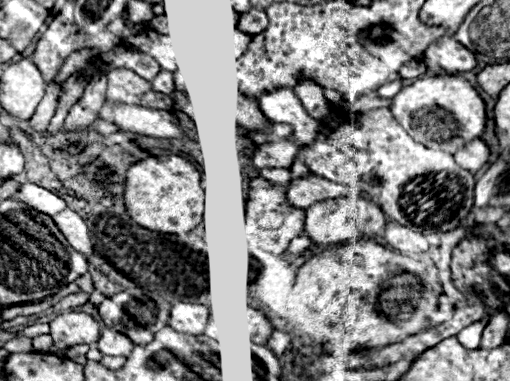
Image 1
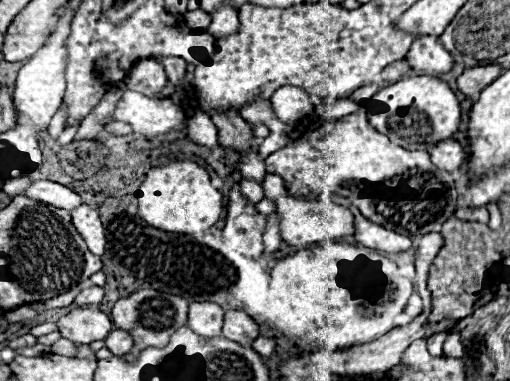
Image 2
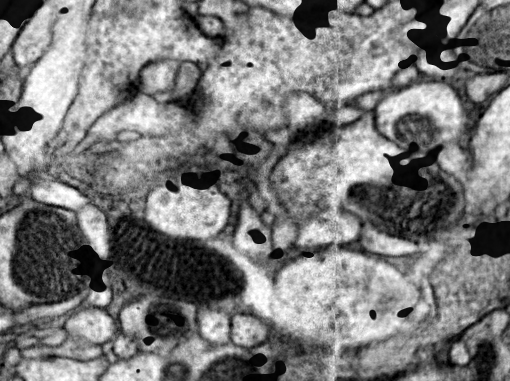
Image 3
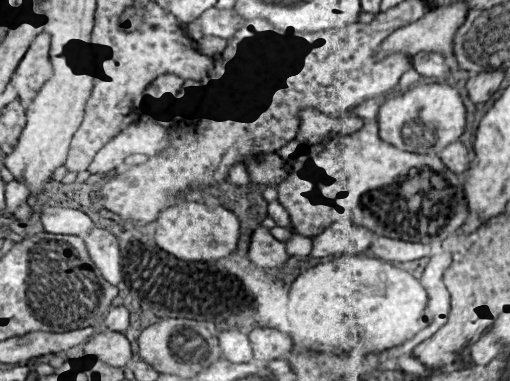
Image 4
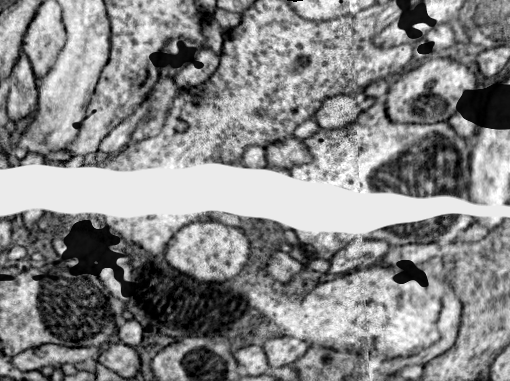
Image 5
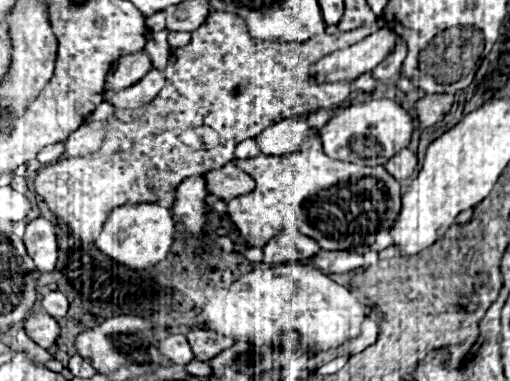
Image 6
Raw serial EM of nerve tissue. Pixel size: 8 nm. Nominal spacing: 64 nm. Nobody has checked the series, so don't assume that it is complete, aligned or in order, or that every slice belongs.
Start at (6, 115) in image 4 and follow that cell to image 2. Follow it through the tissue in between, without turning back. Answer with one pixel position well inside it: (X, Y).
(3, 119)

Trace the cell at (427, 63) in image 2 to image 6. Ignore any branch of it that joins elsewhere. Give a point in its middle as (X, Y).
(388, 71)

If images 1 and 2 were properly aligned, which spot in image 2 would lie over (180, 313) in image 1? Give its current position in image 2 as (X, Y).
(195, 311)

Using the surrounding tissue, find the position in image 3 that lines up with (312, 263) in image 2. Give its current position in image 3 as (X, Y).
(320, 268)

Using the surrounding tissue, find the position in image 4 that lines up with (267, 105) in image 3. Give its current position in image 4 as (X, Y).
(271, 119)

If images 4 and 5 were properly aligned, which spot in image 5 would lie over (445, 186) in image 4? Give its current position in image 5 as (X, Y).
(458, 161)

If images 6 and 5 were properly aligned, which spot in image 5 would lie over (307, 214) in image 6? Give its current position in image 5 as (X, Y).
(373, 183)

